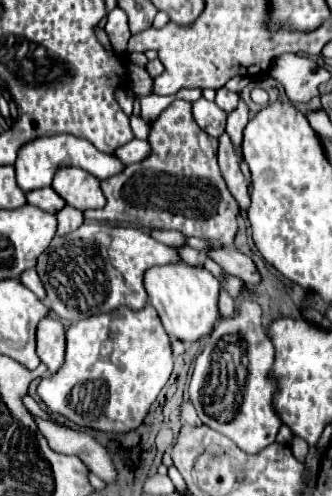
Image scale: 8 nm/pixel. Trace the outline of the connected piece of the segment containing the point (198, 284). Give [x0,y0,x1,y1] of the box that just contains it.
[144,263,220,343]

